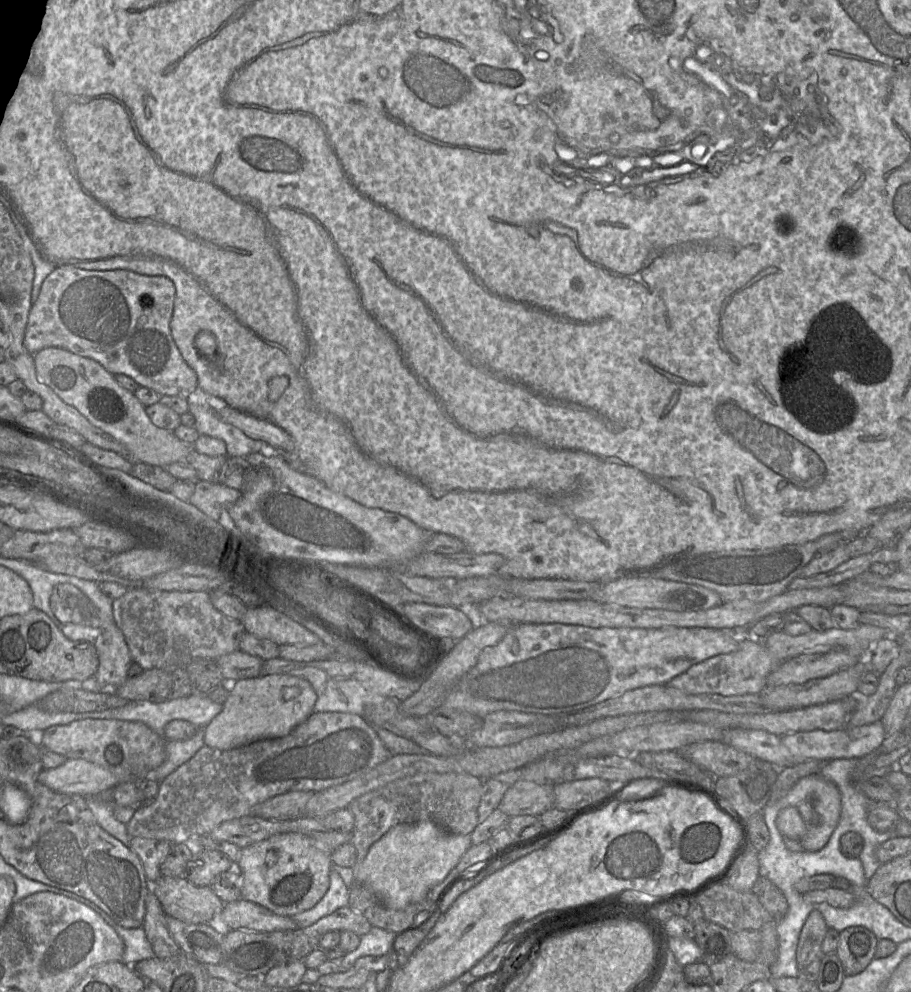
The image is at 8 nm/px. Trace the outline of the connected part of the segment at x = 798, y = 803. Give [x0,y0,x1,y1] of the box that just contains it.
[759,774,841,851]

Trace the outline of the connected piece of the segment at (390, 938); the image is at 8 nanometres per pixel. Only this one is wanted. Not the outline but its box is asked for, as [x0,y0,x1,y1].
[336,927,397,971]

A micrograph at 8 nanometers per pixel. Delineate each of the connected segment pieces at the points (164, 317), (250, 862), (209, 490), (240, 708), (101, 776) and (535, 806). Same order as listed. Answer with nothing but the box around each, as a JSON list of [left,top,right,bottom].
[[23,265,198,399],[235,832,333,917],[189,480,241,521],[204,674,317,750],[38,759,119,797],[497,780,553,818]]

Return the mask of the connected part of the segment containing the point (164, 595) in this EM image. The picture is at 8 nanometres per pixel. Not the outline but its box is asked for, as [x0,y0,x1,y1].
[113,587,246,670]

